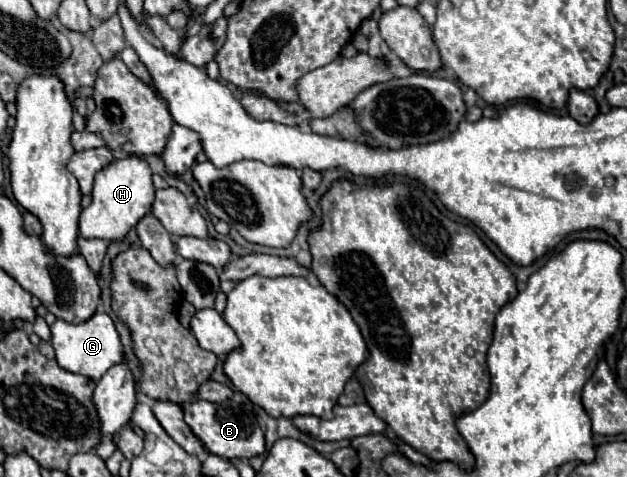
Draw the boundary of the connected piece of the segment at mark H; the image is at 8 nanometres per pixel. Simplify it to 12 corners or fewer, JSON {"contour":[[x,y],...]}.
{"contour":[[126,157],[96,173],[80,237],[122,241],[150,213],[152,171]]}

